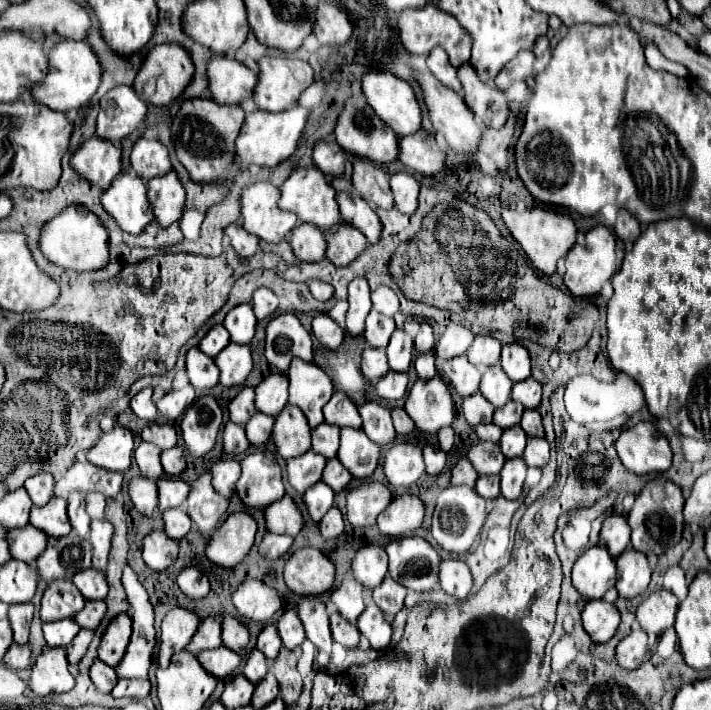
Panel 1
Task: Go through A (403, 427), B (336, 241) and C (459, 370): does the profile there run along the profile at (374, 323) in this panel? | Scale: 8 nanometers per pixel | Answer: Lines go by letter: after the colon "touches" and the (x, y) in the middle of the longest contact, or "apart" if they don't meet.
A: apart
B: apart
C: apart

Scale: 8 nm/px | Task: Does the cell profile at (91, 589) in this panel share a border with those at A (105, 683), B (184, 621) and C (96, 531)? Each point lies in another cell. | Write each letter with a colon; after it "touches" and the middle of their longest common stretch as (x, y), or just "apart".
A: apart
B: apart
C: touches (97, 569)

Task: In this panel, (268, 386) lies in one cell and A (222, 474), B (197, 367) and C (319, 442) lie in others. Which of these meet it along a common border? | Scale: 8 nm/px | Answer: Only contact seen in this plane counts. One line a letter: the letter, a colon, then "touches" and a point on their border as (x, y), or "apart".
A: apart
B: apart
C: apart

